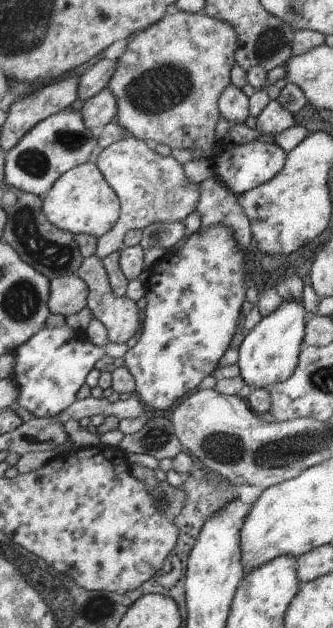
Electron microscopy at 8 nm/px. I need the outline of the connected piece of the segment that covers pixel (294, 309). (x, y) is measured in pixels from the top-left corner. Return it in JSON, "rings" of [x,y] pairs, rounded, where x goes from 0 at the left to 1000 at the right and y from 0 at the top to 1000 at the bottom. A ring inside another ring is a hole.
{"rings":[[[850,476],[832,492],[757,522],[718,553],[718,586],[724,604],[754,619],[805,619],[826,610],[844,610],[880,597],[904,561],[925,500],[907,479]]]}

